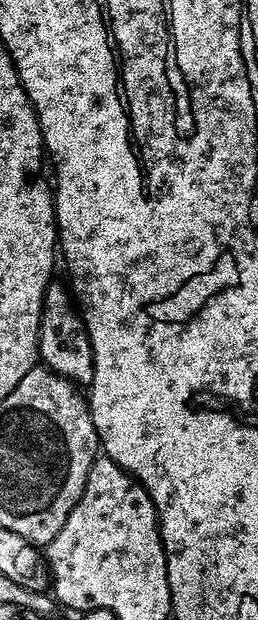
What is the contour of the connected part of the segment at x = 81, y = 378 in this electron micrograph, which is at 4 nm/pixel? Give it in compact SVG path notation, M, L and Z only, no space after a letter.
M51 282L46 287L42 303L42 321L38 335L38 355L41 363L65 380L79 386L89 386L94 377L92 342L88 338L82 313L76 307L75 297L65 283Z

